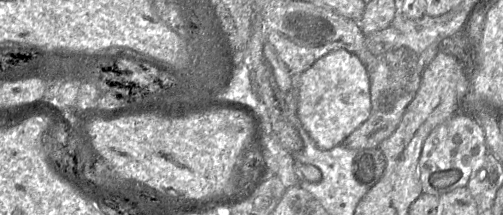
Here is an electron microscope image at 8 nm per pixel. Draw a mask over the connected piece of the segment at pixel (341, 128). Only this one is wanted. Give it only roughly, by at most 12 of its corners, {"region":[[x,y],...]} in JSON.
{"region":[[345,49],[293,76],[296,112],[321,150],[371,113],[365,64]]}

